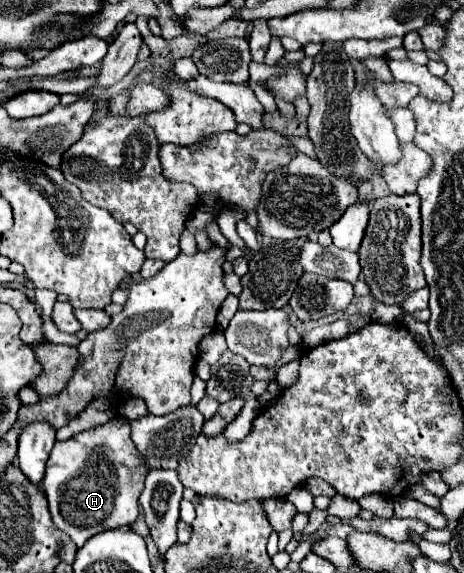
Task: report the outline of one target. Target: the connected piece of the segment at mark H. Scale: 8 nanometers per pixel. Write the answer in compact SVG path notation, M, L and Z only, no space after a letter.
M114 418L70 440L56 442L42 480L56 528L64 530L80 548L94 534L130 526L138 518L138 498L144 490L146 474L148 466L136 454L128 422L116 422Z

